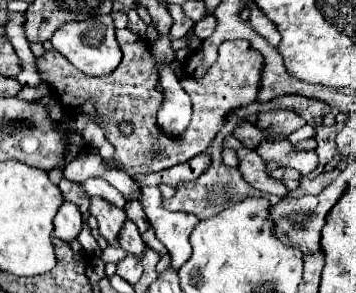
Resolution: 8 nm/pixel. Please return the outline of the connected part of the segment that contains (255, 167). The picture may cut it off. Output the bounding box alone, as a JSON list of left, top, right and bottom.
[237,145,289,197]

